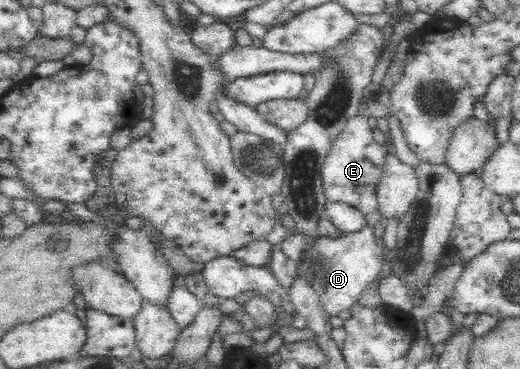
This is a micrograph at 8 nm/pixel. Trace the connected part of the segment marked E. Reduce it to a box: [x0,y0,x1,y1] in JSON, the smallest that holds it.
[320,117,387,215]

